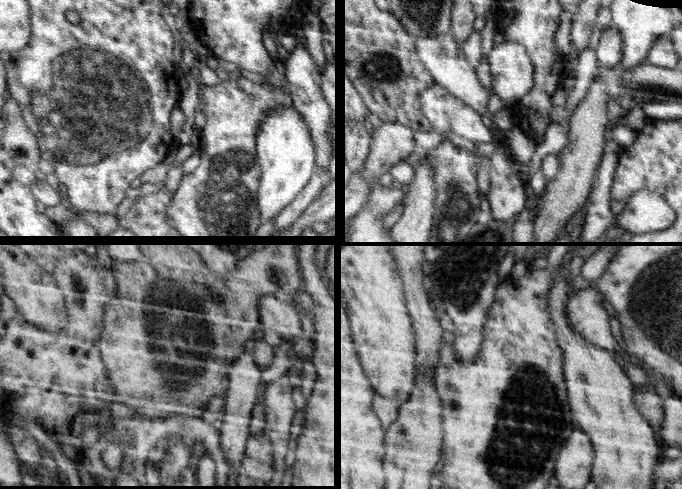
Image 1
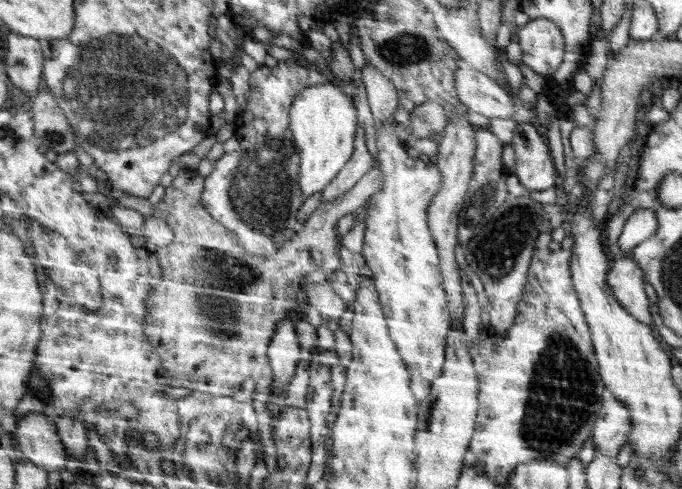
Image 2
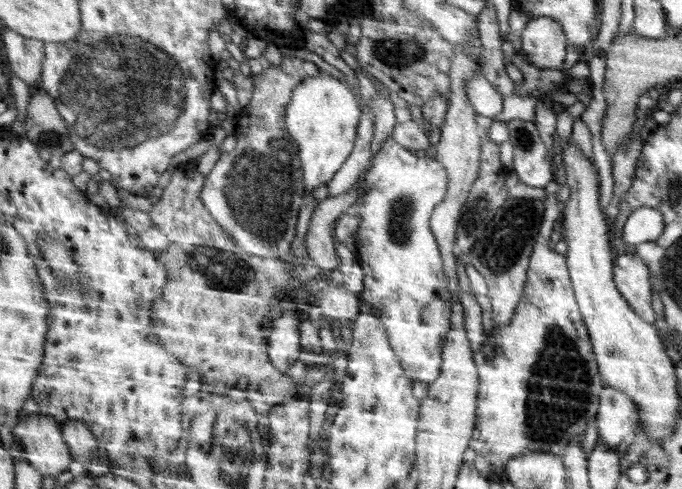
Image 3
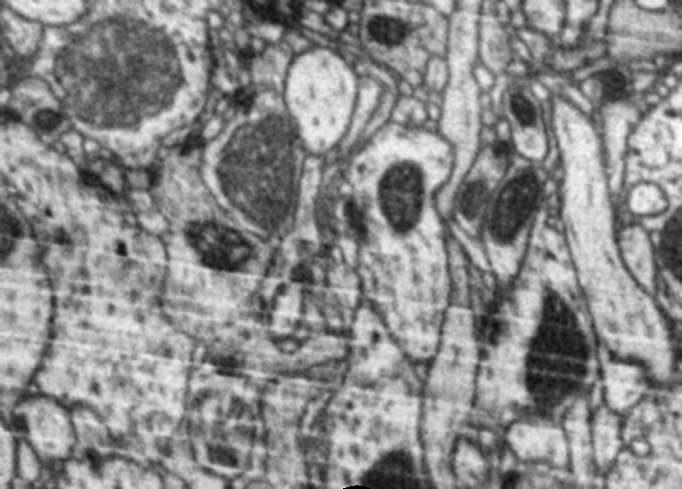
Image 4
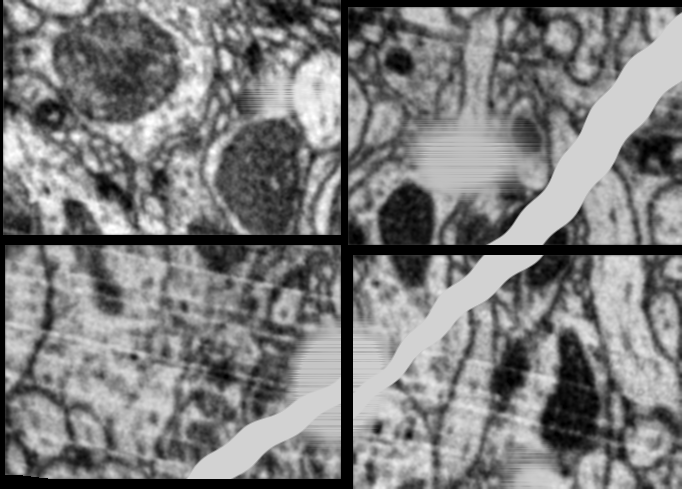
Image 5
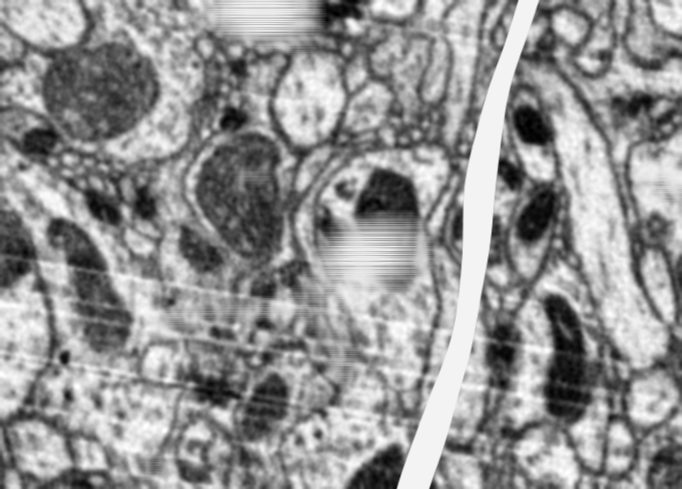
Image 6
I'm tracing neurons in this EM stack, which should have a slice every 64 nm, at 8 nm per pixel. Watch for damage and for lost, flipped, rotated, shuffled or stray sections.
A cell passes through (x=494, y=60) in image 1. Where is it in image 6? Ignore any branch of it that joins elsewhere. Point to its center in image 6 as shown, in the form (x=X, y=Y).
(x=571, y=27)

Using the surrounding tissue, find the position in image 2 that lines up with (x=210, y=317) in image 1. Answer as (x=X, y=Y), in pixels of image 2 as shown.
(x=249, y=297)

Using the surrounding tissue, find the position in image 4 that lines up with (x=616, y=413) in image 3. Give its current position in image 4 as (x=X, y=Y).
(x=618, y=387)

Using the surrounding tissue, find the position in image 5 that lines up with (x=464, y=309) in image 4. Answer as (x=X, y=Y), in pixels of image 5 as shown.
(x=482, y=361)

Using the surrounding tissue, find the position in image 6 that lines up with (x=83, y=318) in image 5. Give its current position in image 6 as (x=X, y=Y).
(x=83, y=344)

